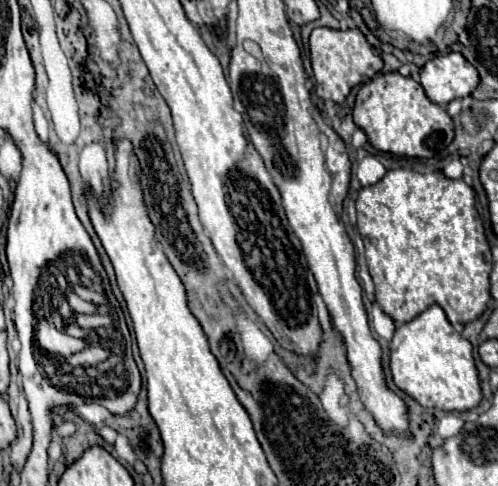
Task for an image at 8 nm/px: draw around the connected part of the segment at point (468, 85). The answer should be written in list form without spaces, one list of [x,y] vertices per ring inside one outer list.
[[[460,52],[434,56],[420,70],[420,84],[426,96],[440,106],[454,98],[470,96],[478,80],[476,68]]]

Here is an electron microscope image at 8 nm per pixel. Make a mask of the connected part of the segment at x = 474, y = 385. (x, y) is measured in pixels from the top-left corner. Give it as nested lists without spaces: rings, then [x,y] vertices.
[[[436,304],[396,328],[390,342],[390,372],[394,384],[424,408],[464,412],[478,406],[482,398],[472,346],[452,328],[446,314]]]

